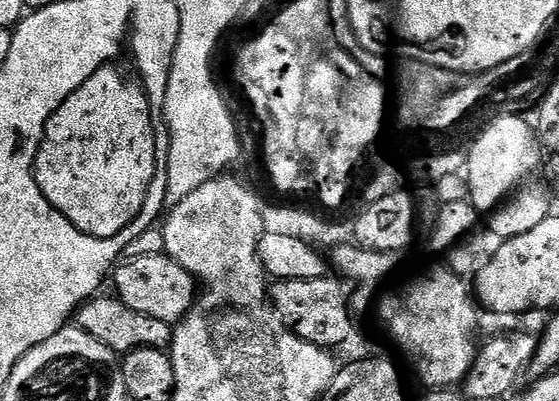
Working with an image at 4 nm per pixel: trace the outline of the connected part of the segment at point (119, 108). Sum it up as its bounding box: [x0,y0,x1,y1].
[34,67,158,238]

